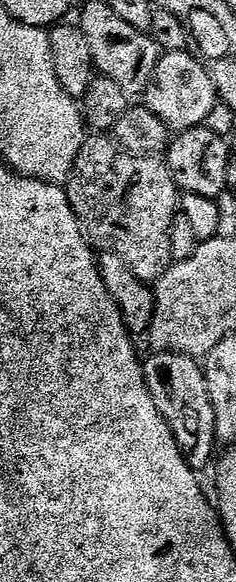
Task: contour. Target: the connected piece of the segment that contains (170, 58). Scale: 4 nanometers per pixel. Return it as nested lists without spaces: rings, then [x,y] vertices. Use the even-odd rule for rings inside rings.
[[[190,51],[165,52],[156,64],[145,93],[143,104],[157,119],[175,134],[189,129],[202,127],[219,104],[217,85],[214,84],[213,74],[199,58],[191,55]]]

